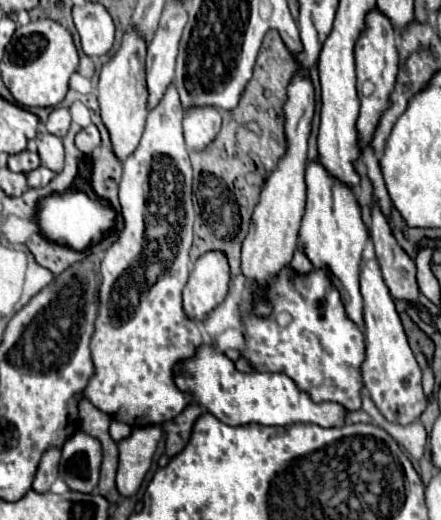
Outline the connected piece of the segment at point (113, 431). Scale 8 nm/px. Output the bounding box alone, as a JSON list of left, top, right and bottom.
[109,419,132,442]

